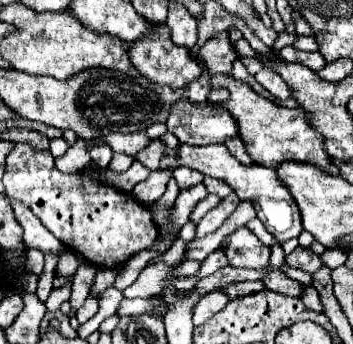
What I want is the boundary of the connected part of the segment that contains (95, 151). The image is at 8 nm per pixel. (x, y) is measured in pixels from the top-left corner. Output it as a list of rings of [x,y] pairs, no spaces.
[[[93,144],[93,146],[87,146],[87,150],[89,150],[91,160],[95,164],[99,164],[101,170],[105,170],[107,164],[109,164],[109,160],[111,160],[111,156],[113,156],[111,146],[109,144]]]

